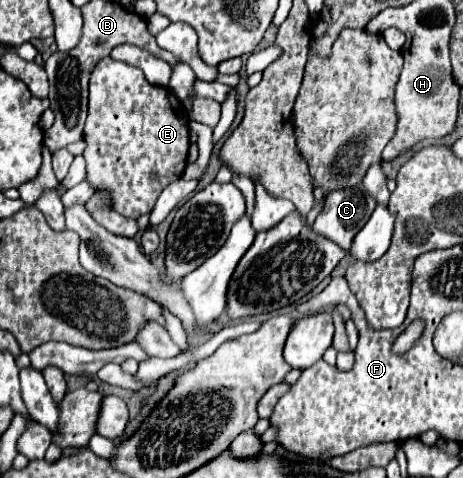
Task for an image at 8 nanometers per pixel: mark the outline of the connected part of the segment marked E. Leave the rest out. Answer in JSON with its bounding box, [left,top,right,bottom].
[84,58,190,218]

